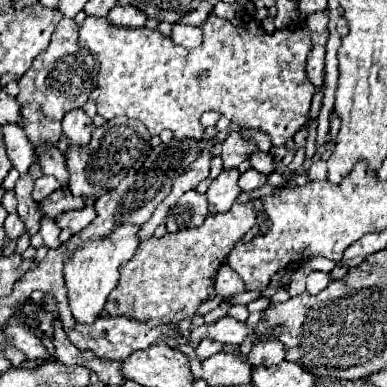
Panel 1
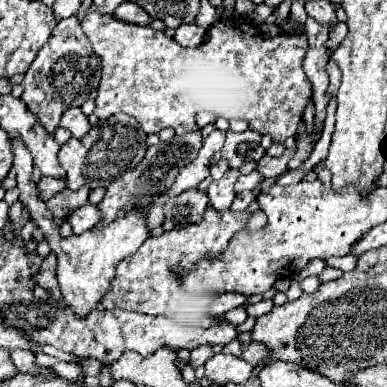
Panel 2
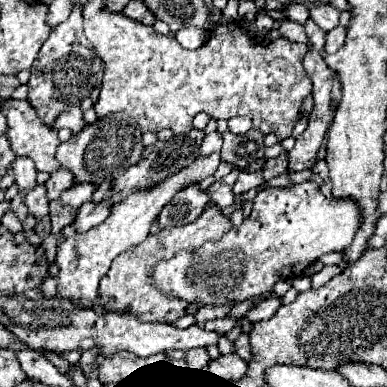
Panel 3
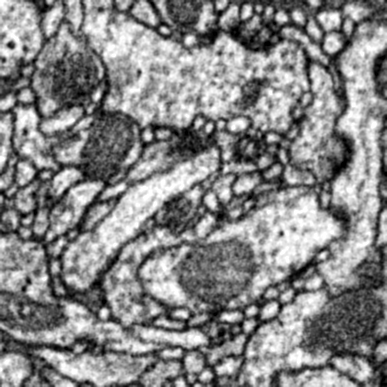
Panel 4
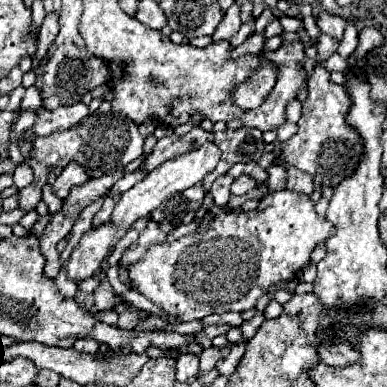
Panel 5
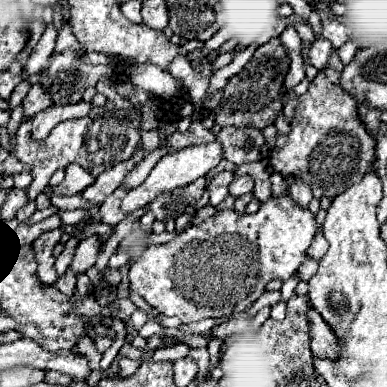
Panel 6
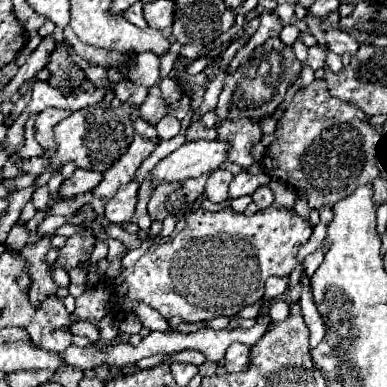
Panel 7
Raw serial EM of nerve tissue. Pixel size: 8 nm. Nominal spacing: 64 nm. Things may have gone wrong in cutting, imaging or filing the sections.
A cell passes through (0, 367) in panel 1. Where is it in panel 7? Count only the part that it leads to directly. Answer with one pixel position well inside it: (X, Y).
(24, 380)

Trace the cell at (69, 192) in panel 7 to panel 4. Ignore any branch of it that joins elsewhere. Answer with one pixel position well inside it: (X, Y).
(68, 176)

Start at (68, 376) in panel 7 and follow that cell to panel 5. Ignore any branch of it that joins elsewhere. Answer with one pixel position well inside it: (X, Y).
(47, 379)

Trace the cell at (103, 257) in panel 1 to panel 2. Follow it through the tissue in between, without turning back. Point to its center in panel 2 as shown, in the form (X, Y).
(87, 264)

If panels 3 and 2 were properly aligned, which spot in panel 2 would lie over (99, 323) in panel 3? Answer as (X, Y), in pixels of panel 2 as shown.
(99, 323)

